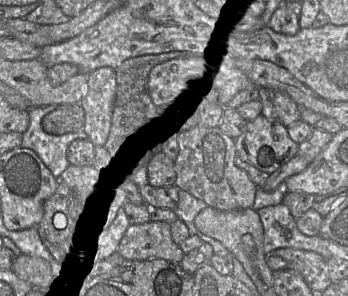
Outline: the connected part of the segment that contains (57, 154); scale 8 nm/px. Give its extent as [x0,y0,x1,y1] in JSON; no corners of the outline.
[21,105,87,179]

